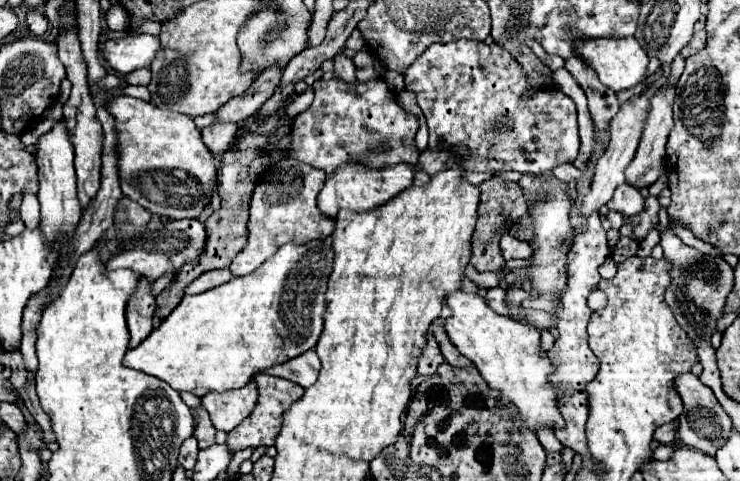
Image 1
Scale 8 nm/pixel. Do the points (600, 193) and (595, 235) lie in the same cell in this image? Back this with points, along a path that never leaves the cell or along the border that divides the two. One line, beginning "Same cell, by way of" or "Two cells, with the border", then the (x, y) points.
Two cells, with the border (574, 235), (577, 234), (579, 230), (585, 229), (585, 218), (587, 218), (589, 214), (592, 214), (593, 212), (595, 212), (595, 210), (602, 211)

